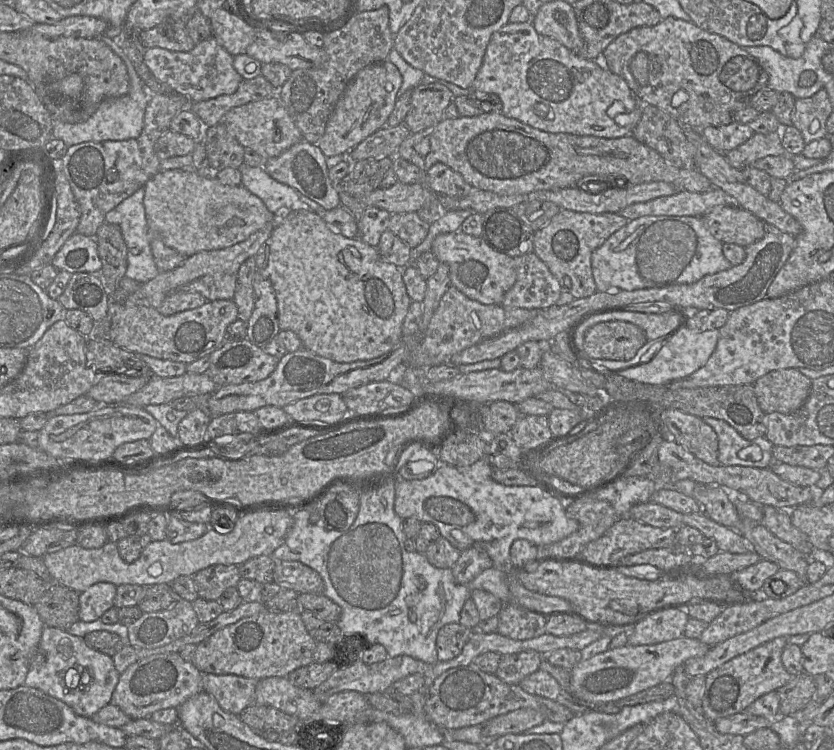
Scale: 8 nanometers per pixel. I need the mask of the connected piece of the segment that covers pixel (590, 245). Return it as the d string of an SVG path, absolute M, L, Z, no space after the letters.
M562 209L551 221L534 233L534 253L547 265L559 281L562 292L570 292L576 299L585 298L597 292L592 272L592 254L616 231L624 227L629 220L619 213L592 214Z

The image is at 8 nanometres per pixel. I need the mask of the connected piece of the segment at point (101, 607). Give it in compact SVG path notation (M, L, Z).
M109 582L93 584L80 593L79 619L93 622L114 606L117 586Z

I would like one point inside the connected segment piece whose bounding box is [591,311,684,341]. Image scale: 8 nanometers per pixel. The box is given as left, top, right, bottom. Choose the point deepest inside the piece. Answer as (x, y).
(655, 326)

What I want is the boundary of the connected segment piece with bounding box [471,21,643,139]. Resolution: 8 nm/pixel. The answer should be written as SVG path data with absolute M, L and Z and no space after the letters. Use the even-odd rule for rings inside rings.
M530 21L508 22L492 34L471 89L498 95L506 117L550 133L621 138L632 134L642 115L643 104L623 78L608 70L600 60L585 59L557 40L539 34ZM609 108L628 114L629 123L618 125L608 115Z

